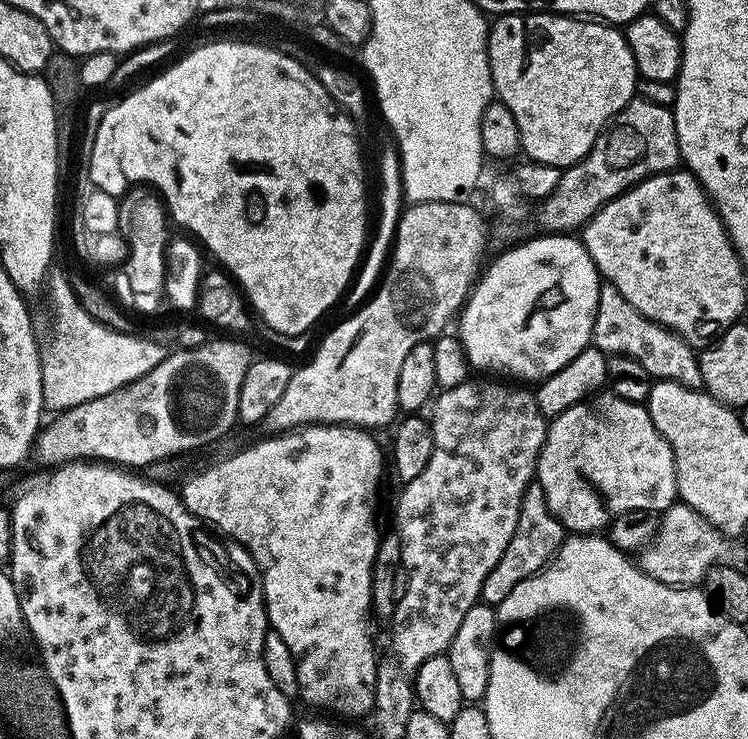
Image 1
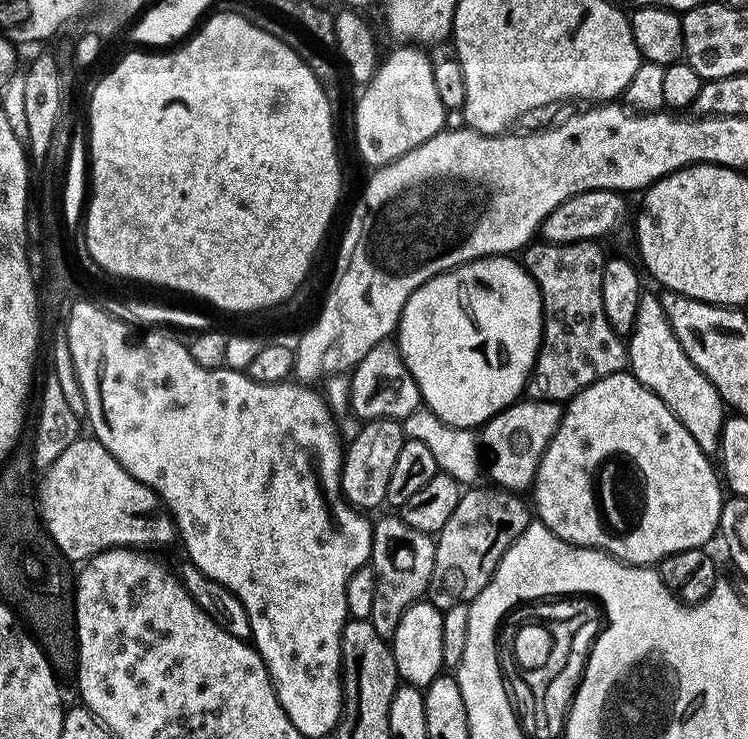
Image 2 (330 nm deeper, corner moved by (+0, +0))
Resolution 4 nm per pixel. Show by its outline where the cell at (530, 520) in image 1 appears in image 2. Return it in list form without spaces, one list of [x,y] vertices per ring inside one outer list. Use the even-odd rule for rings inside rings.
[[[476,486],[465,491],[462,502],[458,502],[458,510],[446,522],[446,530],[442,530],[436,540],[436,561],[434,562],[434,578],[428,587],[427,599],[441,612],[449,612],[459,604],[471,605],[490,586],[498,566],[503,562],[504,555],[514,547],[518,538],[522,538],[525,530],[534,523],[534,512],[524,501],[523,495],[505,492],[495,486]]]

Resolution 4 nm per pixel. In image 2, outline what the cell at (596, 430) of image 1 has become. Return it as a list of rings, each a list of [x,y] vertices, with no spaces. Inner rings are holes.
[[[627,371],[614,374],[594,386],[590,386],[582,394],[575,396],[573,400],[564,408],[564,421],[560,423],[560,429],[556,437],[552,439],[550,446],[536,475],[534,493],[536,492],[536,504],[534,500],[534,512],[539,523],[546,525],[558,538],[562,538],[573,548],[594,548],[598,552],[606,552],[614,560],[621,564],[629,565],[633,568],[646,568],[649,566],[659,566],[674,554],[682,554],[686,550],[704,548],[712,538],[720,532],[720,519],[726,499],[726,492],[720,489],[722,486],[721,477],[718,475],[718,468],[713,461],[690,438],[690,432],[686,426],[676,417],[667,405],[651,392],[642,382],[635,379]]]

